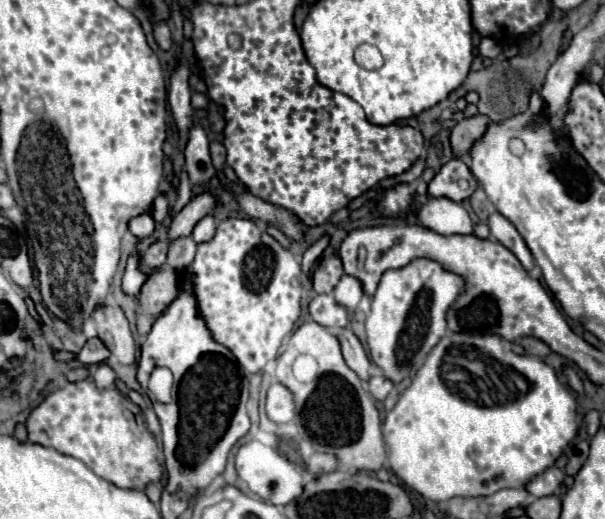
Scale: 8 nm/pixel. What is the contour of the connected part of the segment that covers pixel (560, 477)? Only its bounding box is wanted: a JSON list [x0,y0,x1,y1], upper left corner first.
[526,466,564,496]

